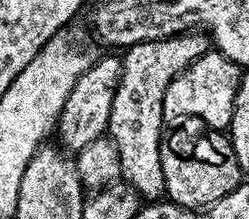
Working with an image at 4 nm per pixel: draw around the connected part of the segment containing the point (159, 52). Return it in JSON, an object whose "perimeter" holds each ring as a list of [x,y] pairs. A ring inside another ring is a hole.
{"perimeter":[[[203,31],[182,32],[164,40],[138,42],[123,53],[120,81],[114,90],[106,136],[116,145],[120,159],[120,176],[131,184],[141,197],[160,198],[165,195],[164,175],[160,161],[160,131],[166,127],[164,99],[170,82],[184,72],[196,59],[210,50],[210,40]]]}

